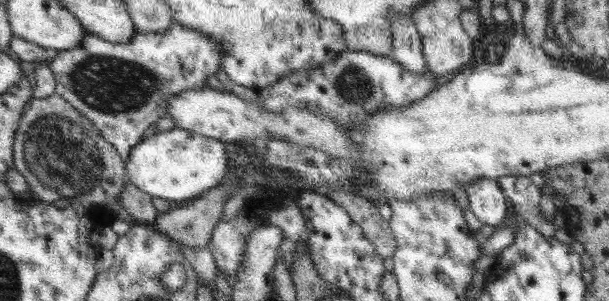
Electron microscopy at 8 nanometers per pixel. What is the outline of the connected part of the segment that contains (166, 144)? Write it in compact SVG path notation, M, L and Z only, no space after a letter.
M175 127L169 131L156 132L152 136L143 137L135 147L132 147L129 157L126 159L127 163L124 163L124 168L129 172L126 181L137 189L153 197L174 200L177 204L182 204L202 196L206 191L217 187L221 181L224 181L229 168L227 159L225 144L222 141L206 138L195 132L187 133L187 131Z

